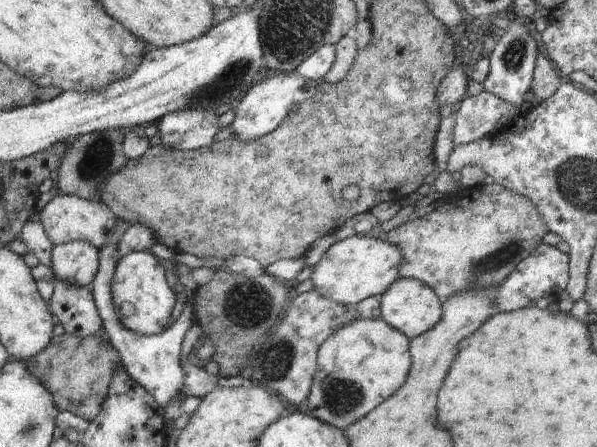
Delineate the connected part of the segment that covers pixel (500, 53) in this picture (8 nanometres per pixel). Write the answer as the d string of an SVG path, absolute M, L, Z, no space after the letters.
M516 17L510 26L505 25L505 34L496 39L495 47L487 54L489 73L482 84L484 90L519 109L527 107L524 101L524 94L528 94L531 91L533 72L539 54L536 41L528 33L523 23L522 18Z

